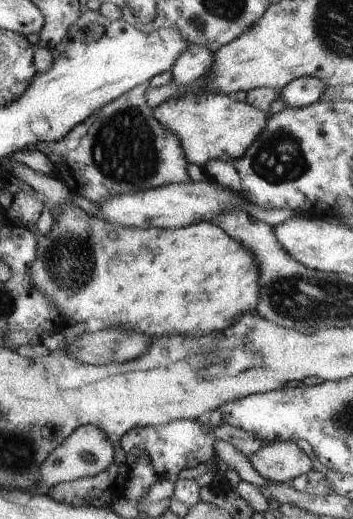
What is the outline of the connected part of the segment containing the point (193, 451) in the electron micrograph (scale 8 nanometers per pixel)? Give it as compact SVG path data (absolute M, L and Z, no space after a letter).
M174 420L161 426L140 426L128 430L121 438L120 445L125 453L133 453L140 458L146 457L152 464L159 479L175 482L184 469L196 467L199 463L215 456L216 440L230 442L248 457L268 442L260 442L251 433L234 428L222 421L214 426L207 420Z

